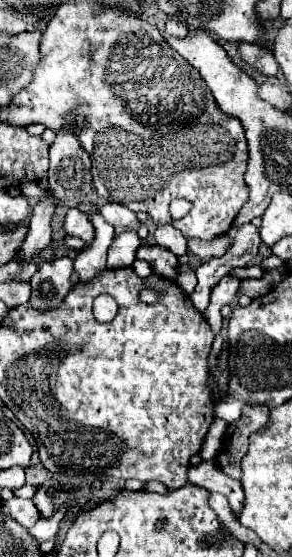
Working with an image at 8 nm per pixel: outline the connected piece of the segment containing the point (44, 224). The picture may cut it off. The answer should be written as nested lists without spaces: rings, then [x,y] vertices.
[[[43,199],[35,205],[29,225],[27,225],[27,235],[19,247],[19,261],[31,261],[35,259],[49,243],[51,243],[51,215],[55,211],[55,203],[53,199]]]

